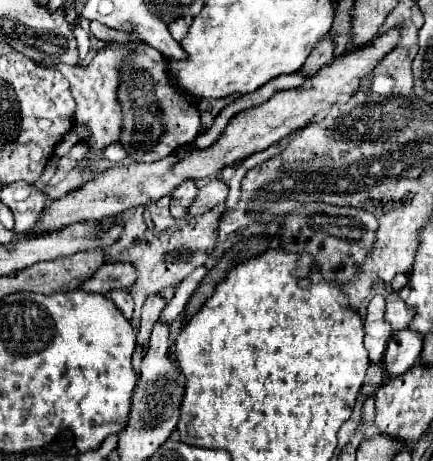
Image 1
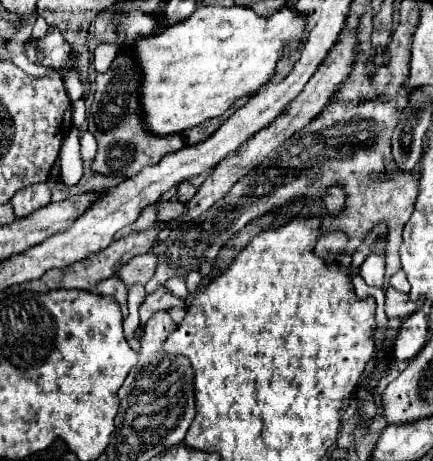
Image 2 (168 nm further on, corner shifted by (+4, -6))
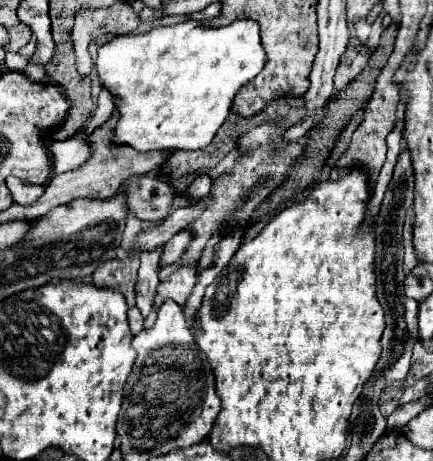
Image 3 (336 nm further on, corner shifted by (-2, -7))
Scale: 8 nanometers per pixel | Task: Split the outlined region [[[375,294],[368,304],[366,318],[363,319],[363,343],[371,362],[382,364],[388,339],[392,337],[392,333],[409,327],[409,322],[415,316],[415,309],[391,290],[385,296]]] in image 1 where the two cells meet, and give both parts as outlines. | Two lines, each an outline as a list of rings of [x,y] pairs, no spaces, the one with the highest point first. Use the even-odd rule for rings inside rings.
[[[396,292],[385,295],[385,319],[389,322],[393,333],[409,327],[409,322],[415,316],[415,309],[409,307]]]
[[[375,294],[368,304],[366,318],[363,319],[365,330],[363,343],[369,352],[371,362],[382,364],[385,348],[393,330],[385,319],[385,296]]]

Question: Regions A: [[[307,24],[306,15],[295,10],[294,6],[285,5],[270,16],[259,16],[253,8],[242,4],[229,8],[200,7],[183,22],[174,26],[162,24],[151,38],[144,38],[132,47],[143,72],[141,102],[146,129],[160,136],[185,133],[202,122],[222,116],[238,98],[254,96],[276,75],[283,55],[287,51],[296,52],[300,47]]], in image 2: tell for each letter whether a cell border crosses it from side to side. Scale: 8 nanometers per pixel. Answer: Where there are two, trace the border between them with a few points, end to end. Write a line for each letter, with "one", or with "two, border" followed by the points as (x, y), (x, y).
A: one

